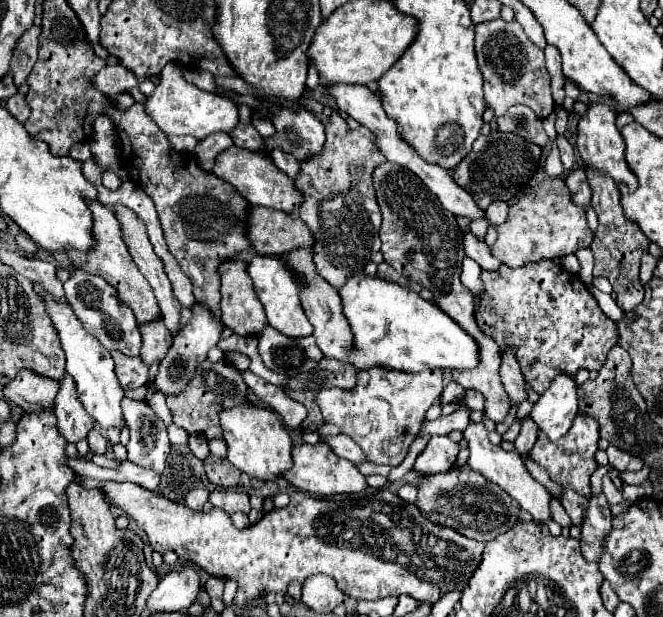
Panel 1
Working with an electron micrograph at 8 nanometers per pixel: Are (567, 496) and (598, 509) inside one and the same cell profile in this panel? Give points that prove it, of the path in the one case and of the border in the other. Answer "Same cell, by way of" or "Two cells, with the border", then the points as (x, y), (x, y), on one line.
Two cells, with the border (581, 527), (583, 523), (583, 518), (586, 516), (586, 509), (589, 505), (589, 498)

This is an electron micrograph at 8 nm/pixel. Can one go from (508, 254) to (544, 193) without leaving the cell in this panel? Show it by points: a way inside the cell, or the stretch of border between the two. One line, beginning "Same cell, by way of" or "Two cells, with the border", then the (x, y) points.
Same cell, by way of (518, 219)

